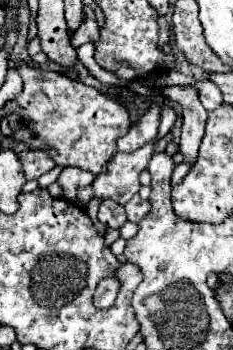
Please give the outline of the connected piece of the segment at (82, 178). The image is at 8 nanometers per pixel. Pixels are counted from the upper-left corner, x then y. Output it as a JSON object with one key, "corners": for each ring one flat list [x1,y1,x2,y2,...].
{"corners":[[64,168,60,172,60,176,58,176,58,184,62,186,62,192,64,192,62,196,66,200,72,200,72,202,76,202,78,188,90,186,92,180,94,180,94,176,84,172,84,170,80,170,80,168]]}

